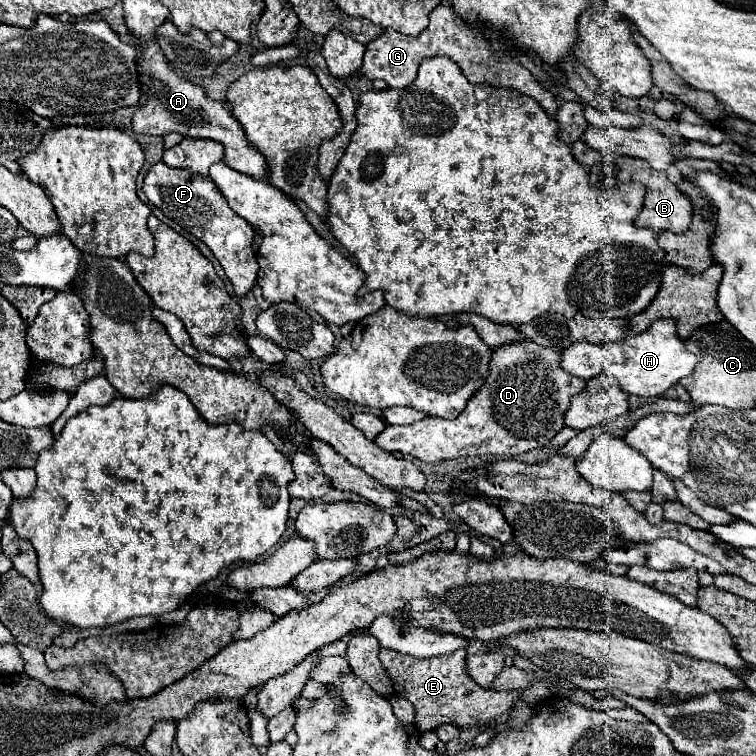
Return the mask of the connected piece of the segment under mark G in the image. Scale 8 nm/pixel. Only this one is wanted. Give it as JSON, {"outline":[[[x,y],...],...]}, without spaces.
{"outline":[[[440,5],[430,13],[430,25],[418,37],[408,37],[408,35],[402,35],[394,29],[388,29],[384,35],[380,35],[372,43],[368,43],[360,73],[370,81],[382,79],[382,81],[388,83],[388,87],[402,89],[402,87],[410,85],[416,79],[420,61],[426,59],[426,57],[436,57],[436,55],[444,55],[444,57],[452,59],[462,69],[462,73],[466,75],[466,79],[470,83],[476,83],[476,85],[478,83],[488,83],[492,87],[518,89],[520,93],[526,93],[526,95],[534,97],[550,117],[554,117],[556,111],[558,111],[556,97],[548,89],[544,89],[530,75],[528,69],[524,69],[512,57],[494,57],[486,37],[478,29],[472,29],[472,27],[468,29],[468,25],[460,17],[456,17],[454,11],[446,5]]]}

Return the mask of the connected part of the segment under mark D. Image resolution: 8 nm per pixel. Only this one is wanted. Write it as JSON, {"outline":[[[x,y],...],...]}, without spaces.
{"outline":[[[530,339],[496,347],[490,365],[492,369],[486,383],[456,419],[430,417],[430,429],[424,429],[424,419],[408,427],[388,425],[374,443],[384,451],[408,453],[426,463],[480,455],[518,457],[526,451],[544,447],[564,429],[564,413],[570,407],[572,395],[586,387],[584,379],[560,367],[560,351],[540,347]]]}

